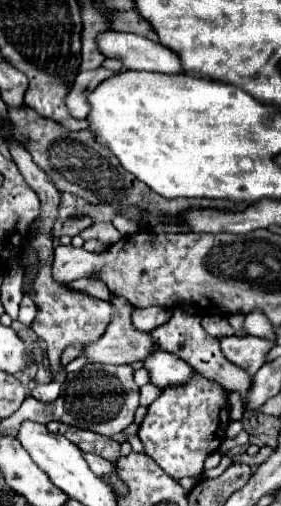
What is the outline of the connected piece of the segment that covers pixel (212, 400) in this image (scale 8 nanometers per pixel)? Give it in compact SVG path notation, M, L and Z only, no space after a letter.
M195 374L195 378L185 386L165 388L165 392L149 406L137 434L145 444L147 456L151 456L173 480L181 480L203 472L205 458L221 446L227 426L227 390L217 382Z

